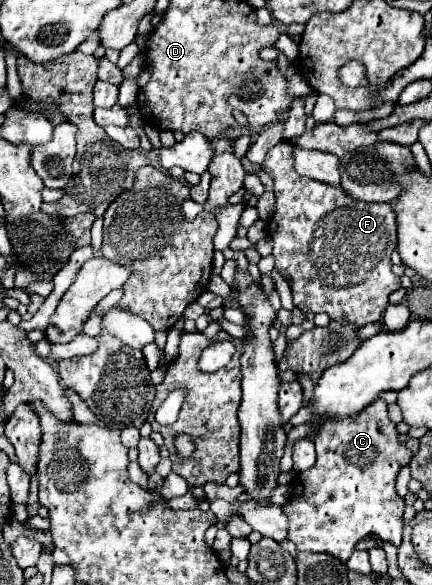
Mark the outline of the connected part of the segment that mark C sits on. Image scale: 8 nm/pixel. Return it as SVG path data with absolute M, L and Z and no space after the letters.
M376 400L374 404L366 406L362 412L358 412L352 418L342 418L342 420L330 420L324 422L316 436L316 464L306 470L296 474L294 478L294 490L292 496L286 504L282 504L284 514L288 516L288 540L296 544L298 552L324 552L340 562L348 562L350 554L354 552L354 546L366 538L366 536L378 536L380 540L392 540L396 546L402 544L403 533L403 513L405 502L396 494L394 480L404 468L412 452L398 442L398 432L396 426L388 418L386 402Z

